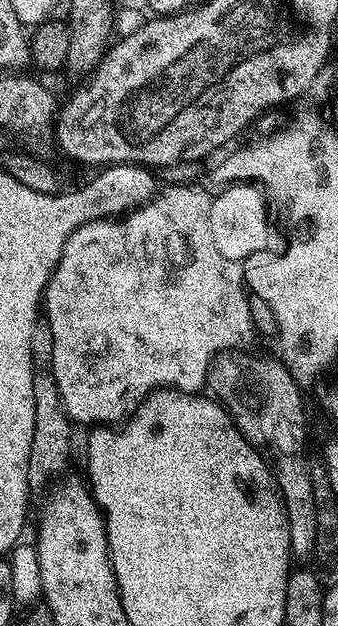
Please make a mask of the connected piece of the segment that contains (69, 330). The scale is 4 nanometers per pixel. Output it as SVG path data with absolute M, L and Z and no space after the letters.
M170 184L167 190L159 189L151 202L125 215L124 220L89 222L83 226L76 226L72 236L68 236L68 244L64 244L58 266L46 285L44 322L45 325L46 322L48 324L46 326L52 340L52 368L56 388L59 389L62 408L71 423L78 425L79 422L80 425L86 426L85 428L102 428L110 424L106 422L121 423L127 416L133 415L134 411L159 388L173 388L183 394L197 395L201 391L201 386L207 385L216 356L235 348L242 348L240 346L250 337L255 337L243 263L233 262L216 248L209 215L212 209L212 194L194 185L198 184Z

